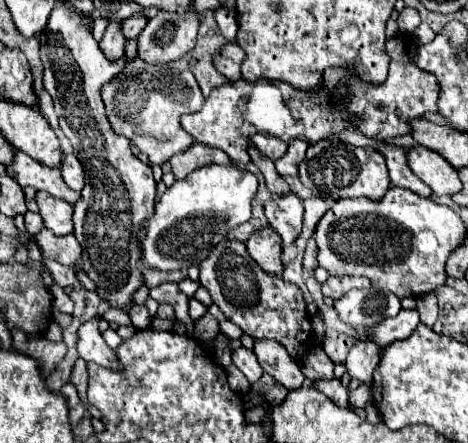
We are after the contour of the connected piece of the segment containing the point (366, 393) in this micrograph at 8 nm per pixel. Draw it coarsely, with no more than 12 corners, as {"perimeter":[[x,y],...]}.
{"perimeter":[[360,384],[350,392],[354,406],[366,406],[372,398],[372,384]]}

